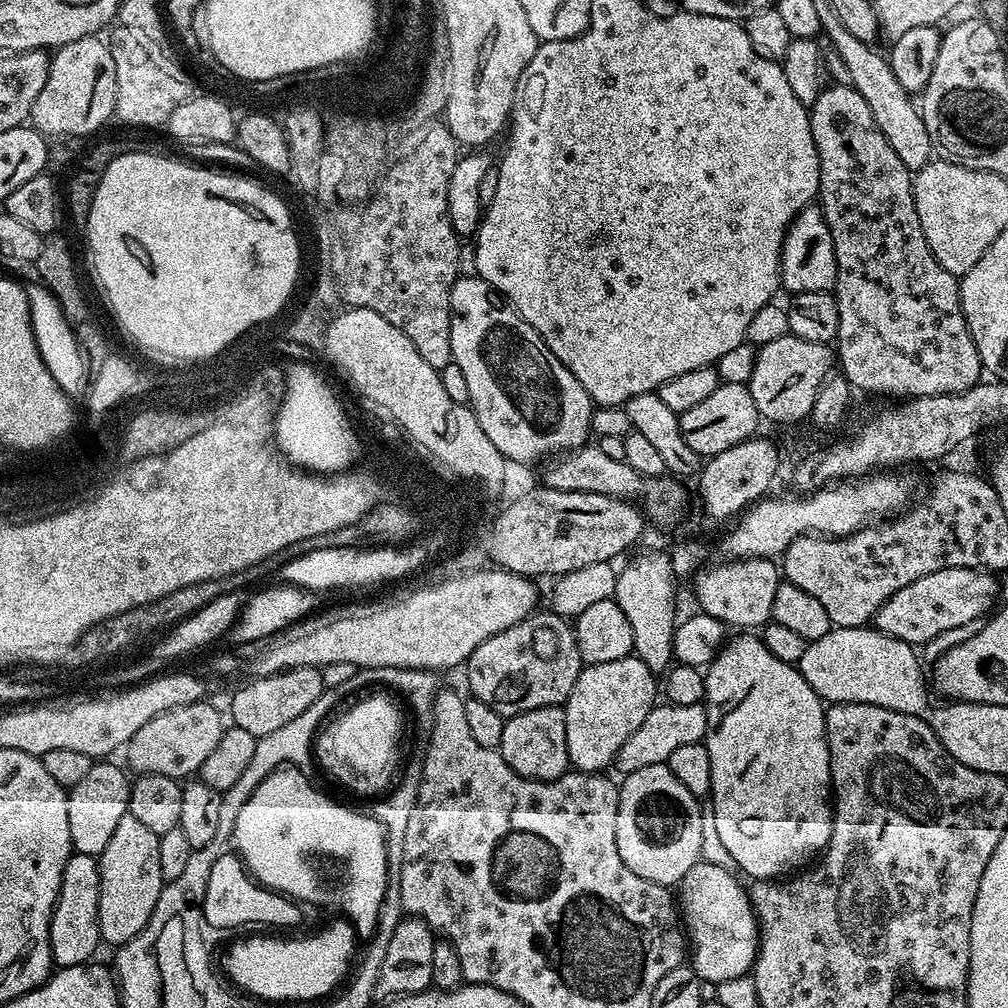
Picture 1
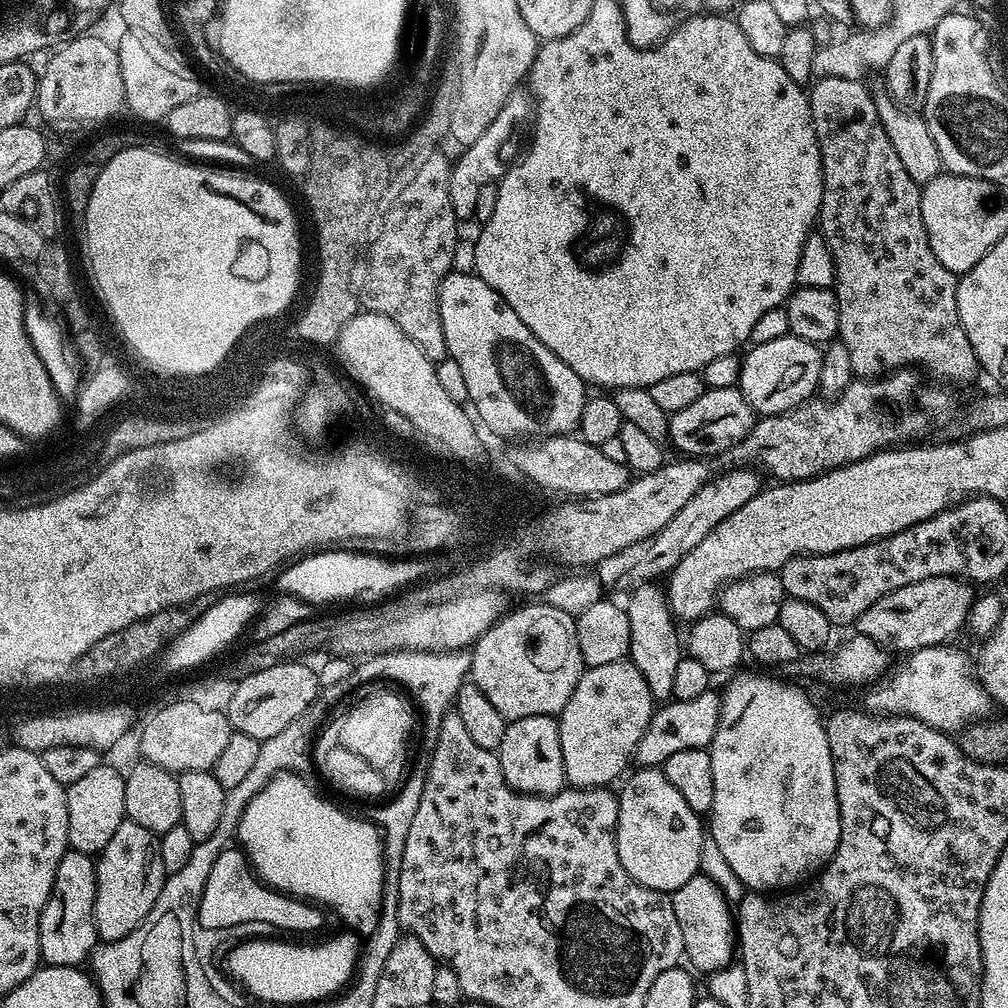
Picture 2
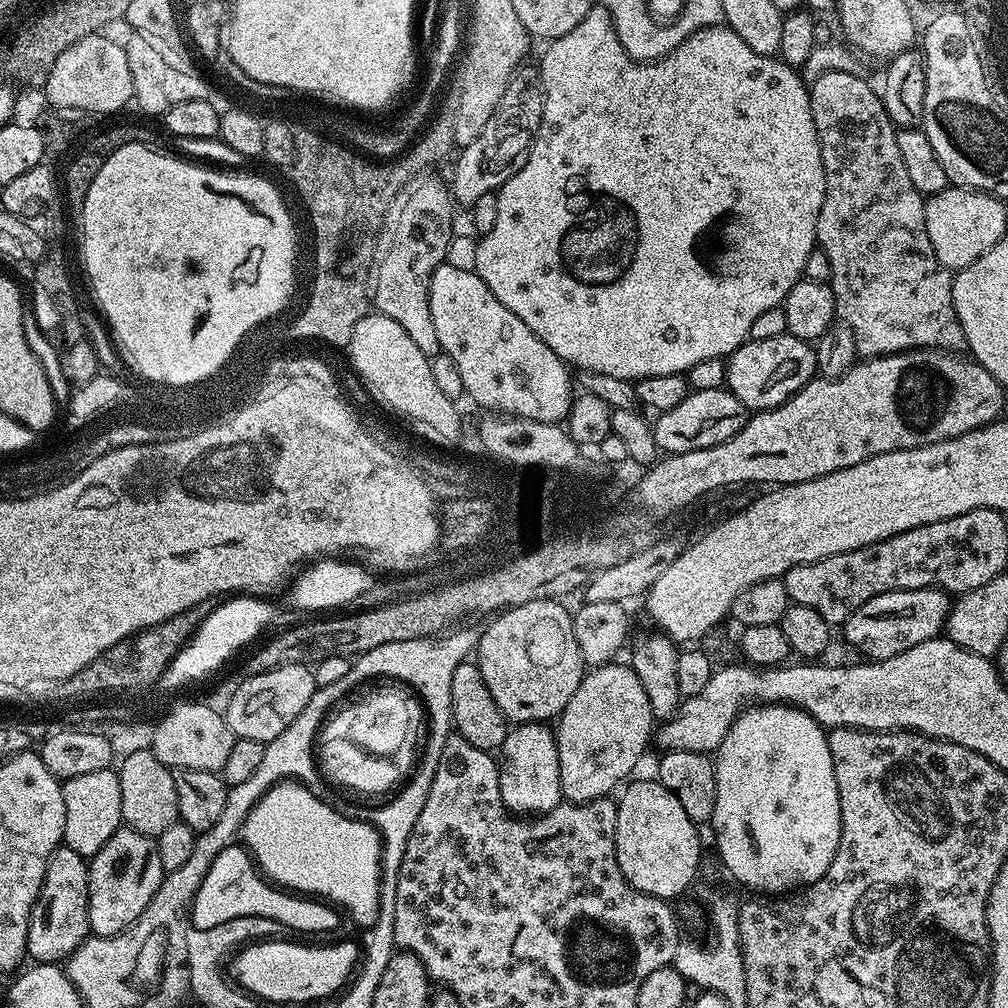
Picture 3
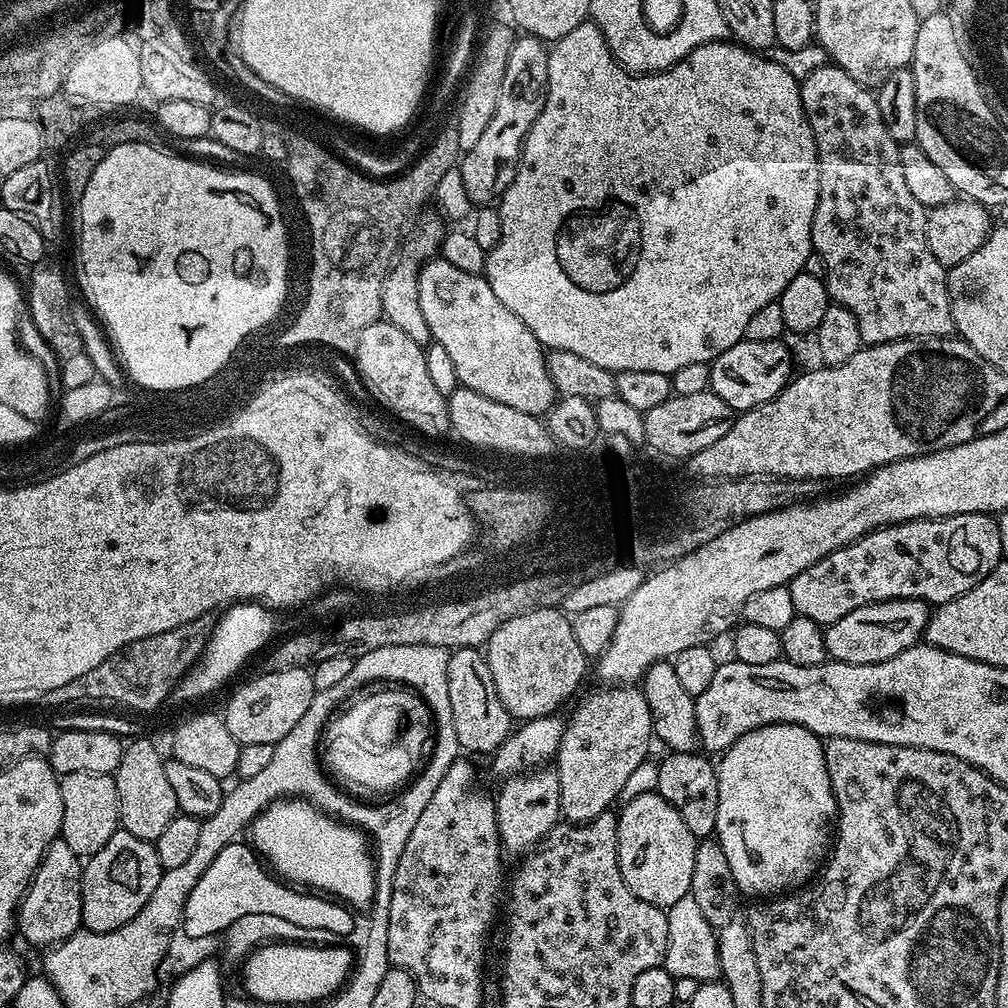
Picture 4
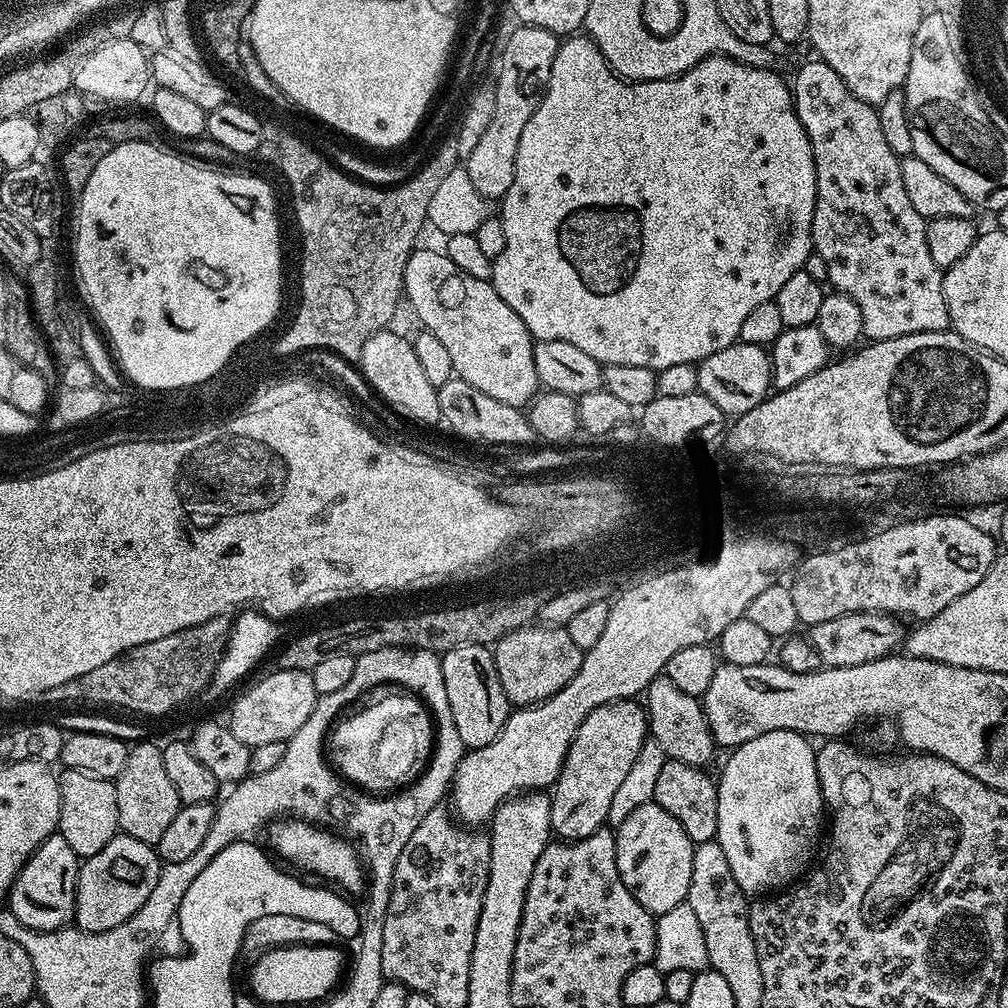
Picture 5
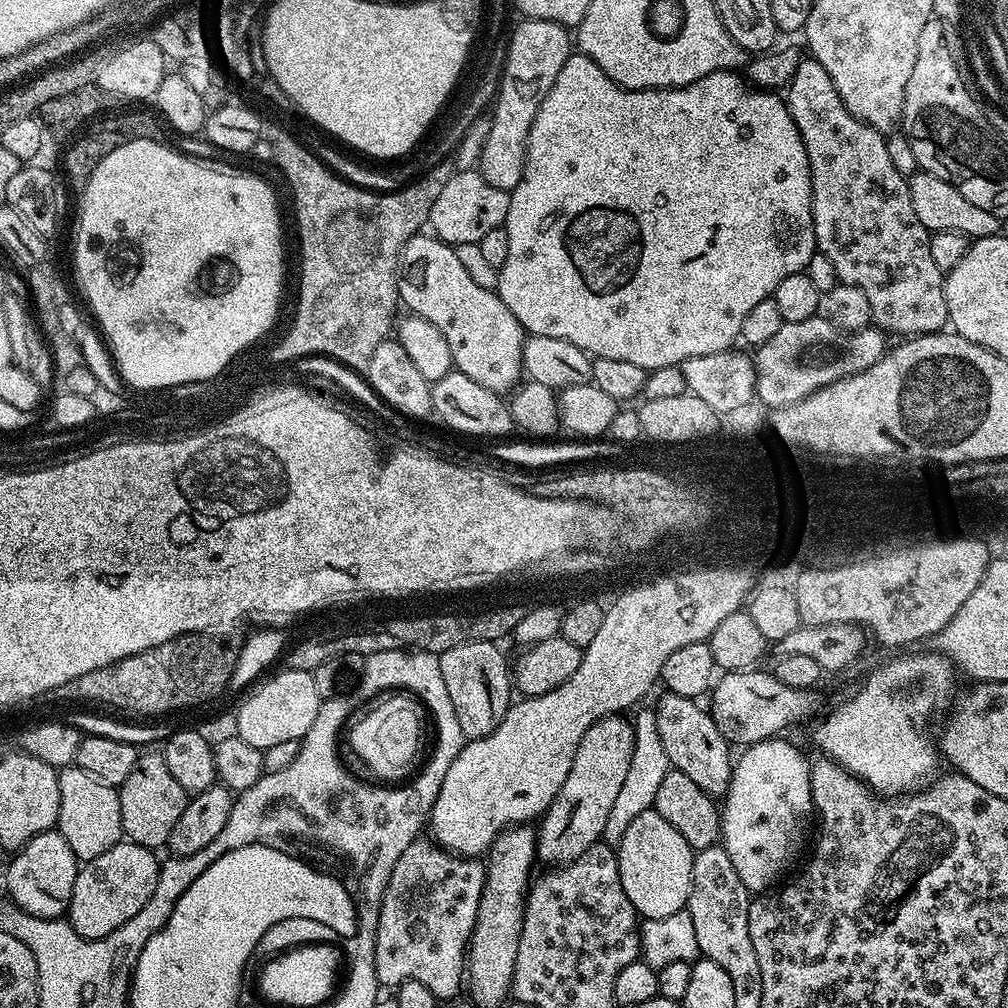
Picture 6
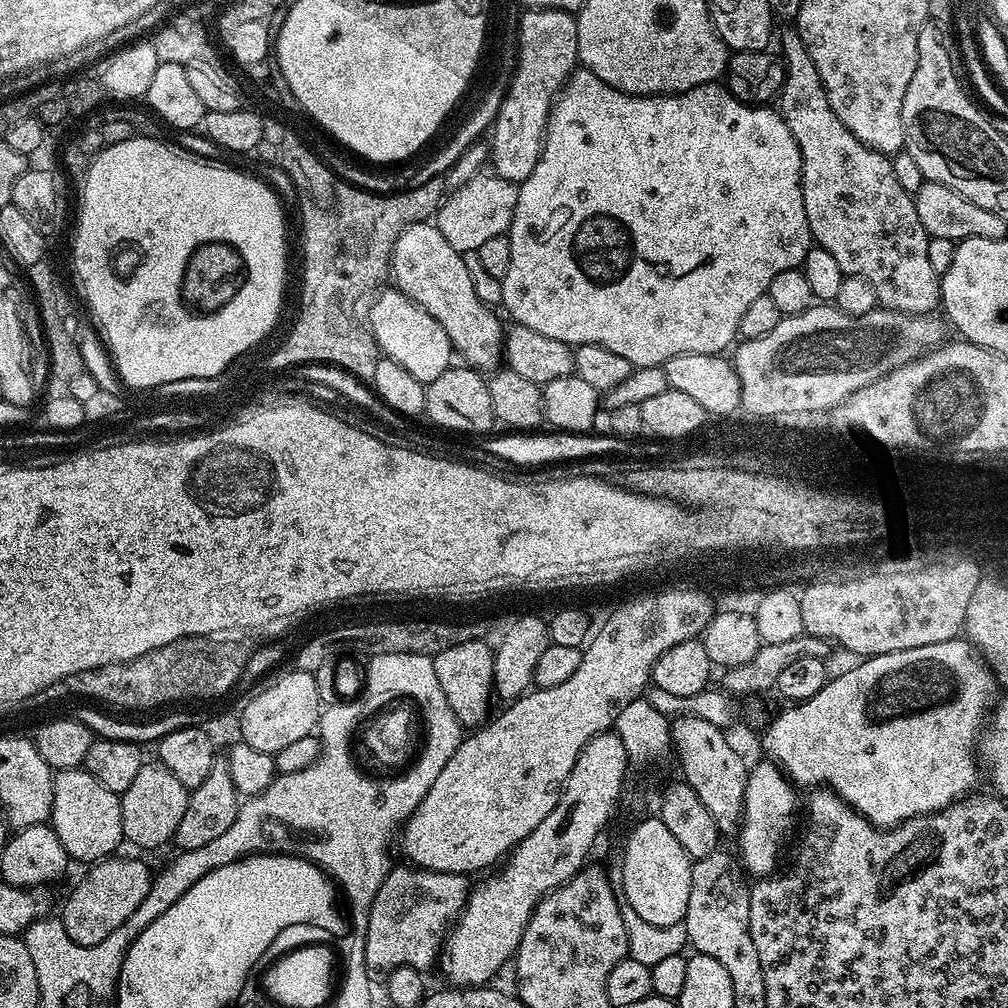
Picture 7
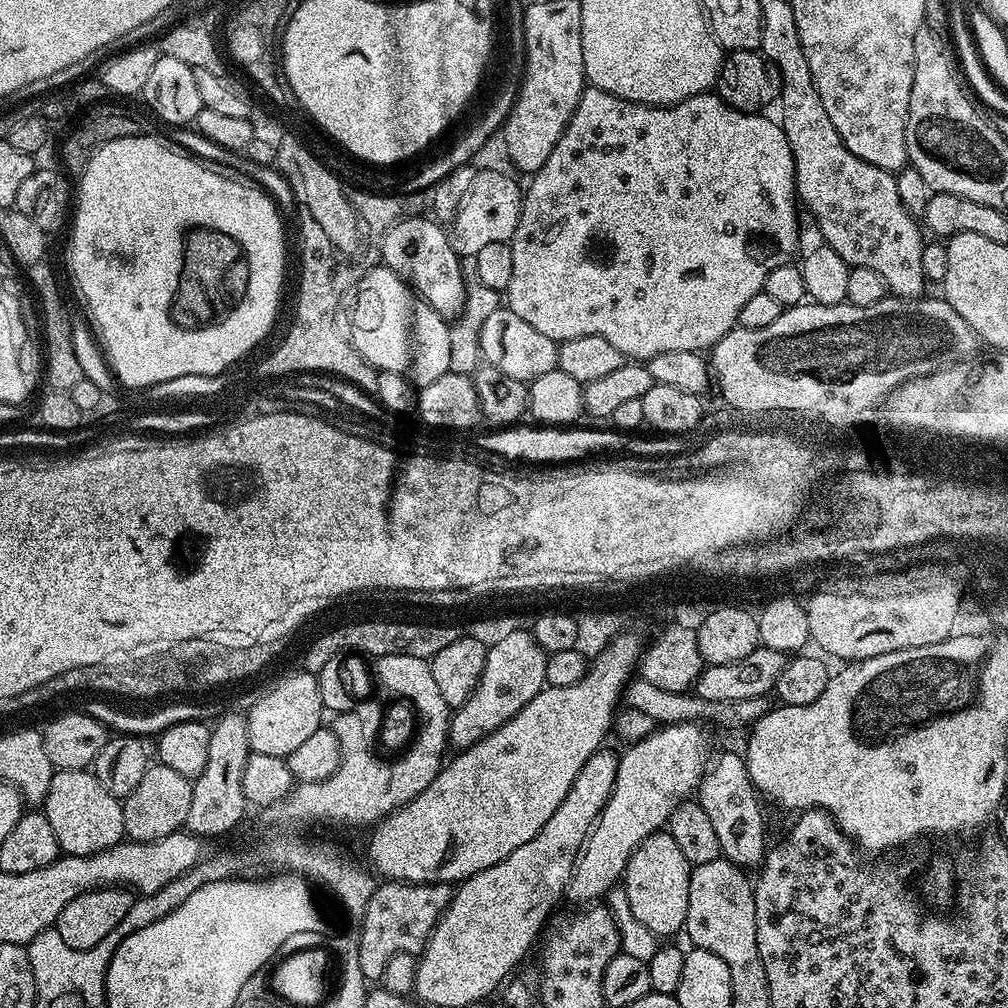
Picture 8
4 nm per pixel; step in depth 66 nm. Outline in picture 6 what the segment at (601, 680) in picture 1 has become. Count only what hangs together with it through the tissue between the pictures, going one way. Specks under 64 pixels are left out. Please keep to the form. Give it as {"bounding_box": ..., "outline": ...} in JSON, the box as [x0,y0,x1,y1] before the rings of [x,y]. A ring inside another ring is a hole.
{"bounding_box":[536,714,634,865],"outline":[[[620,714],[594,722],[594,726],[582,734],[582,742],[578,742],[578,754],[574,754],[574,762],[570,762],[570,774],[566,774],[562,790],[558,790],[554,802],[538,824],[536,854],[541,865],[569,864],[586,854],[590,846],[601,843],[606,818],[614,808],[626,772],[630,769],[634,740],[633,721]]]}

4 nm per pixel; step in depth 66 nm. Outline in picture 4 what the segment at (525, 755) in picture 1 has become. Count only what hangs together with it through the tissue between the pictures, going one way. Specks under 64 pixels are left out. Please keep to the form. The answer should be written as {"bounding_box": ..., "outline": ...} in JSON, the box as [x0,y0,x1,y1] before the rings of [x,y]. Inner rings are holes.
{"bounding_box":[494,766,561,854],"outline":[[[540,766],[534,770],[537,772],[532,771],[524,770],[515,776],[507,777],[501,783],[504,785],[501,786],[500,793],[495,793],[494,796],[500,847],[505,853],[524,854],[535,849],[561,819],[560,791],[555,767]]]}

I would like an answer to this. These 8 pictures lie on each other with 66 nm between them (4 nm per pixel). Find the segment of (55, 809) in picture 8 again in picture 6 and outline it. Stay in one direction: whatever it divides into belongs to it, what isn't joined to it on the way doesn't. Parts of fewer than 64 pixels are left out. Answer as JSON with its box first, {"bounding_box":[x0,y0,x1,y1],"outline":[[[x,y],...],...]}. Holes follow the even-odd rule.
{"bounding_box":[56,766,124,861],"outline":[[[69,766],[58,775],[58,798],[56,828],[62,838],[66,838],[70,850],[74,850],[77,861],[98,858],[98,854],[106,854],[110,846],[121,843],[124,827],[117,789],[98,782],[98,778],[94,778],[94,774],[86,774],[86,770]]]}

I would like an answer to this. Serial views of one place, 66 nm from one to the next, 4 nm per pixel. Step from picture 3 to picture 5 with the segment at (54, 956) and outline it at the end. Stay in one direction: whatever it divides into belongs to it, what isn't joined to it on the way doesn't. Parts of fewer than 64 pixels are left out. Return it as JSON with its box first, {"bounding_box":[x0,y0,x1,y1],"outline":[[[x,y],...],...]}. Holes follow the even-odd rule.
{"bounding_box":[6,834,81,932],"outline":[[[53,834],[34,850],[34,854],[22,866],[20,873],[16,875],[16,881],[12,889],[6,893],[6,907],[8,911],[22,922],[24,928],[35,932],[53,932],[59,928],[69,927],[76,918],[76,887],[78,886],[78,874],[80,873],[81,857],[74,854],[74,850],[59,834]]]}

